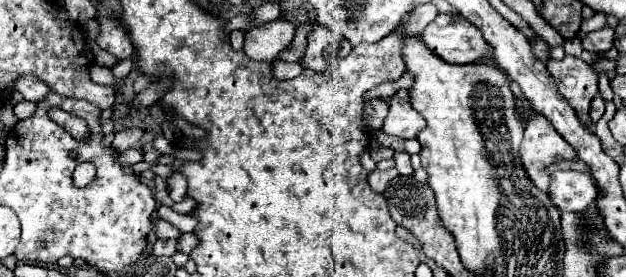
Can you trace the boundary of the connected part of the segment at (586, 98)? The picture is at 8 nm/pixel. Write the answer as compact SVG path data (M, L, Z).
M565 55L563 59L551 59L547 63L547 69L555 77L559 93L563 93L563 97L579 115L579 121L589 127L589 105L599 93L597 73L593 71L593 67L579 57Z

